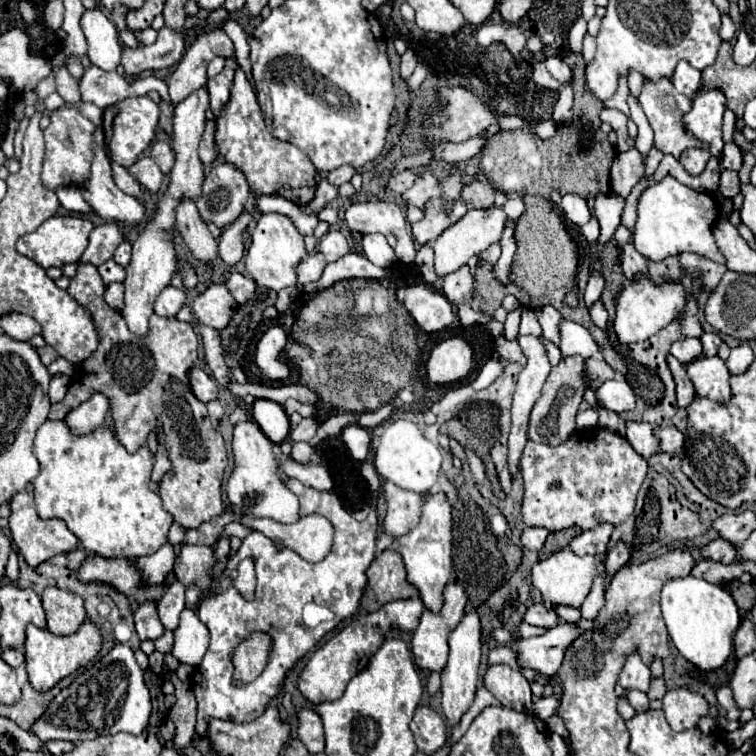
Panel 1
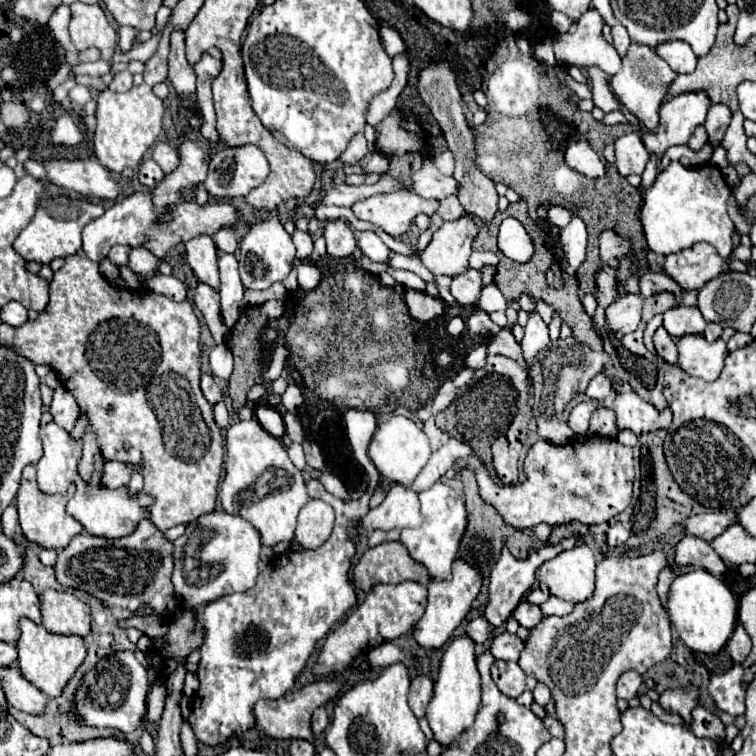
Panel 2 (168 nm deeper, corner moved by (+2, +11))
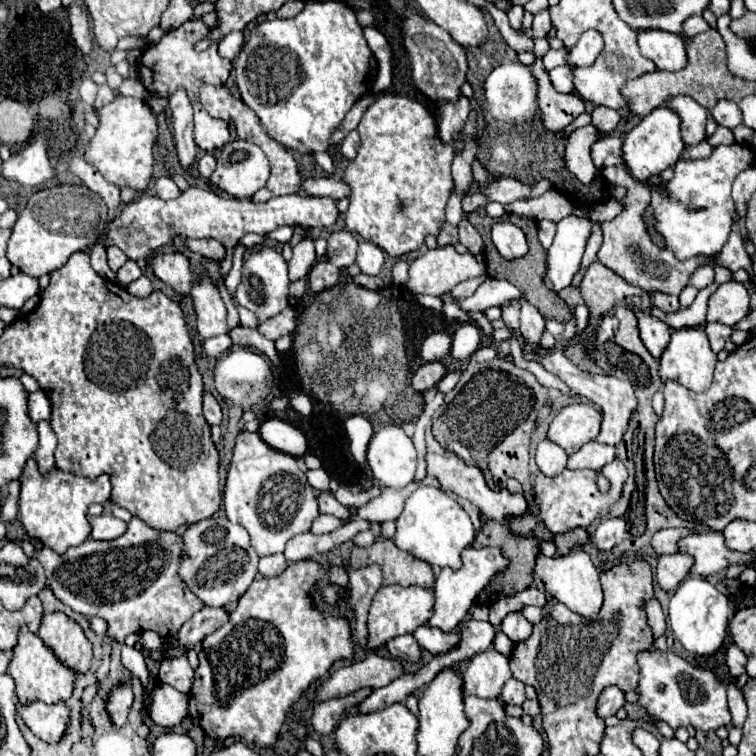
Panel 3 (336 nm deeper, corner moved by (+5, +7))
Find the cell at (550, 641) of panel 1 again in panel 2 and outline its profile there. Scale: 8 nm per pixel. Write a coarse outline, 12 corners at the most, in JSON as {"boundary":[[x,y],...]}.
{"boundary":[[503,632],[491,652],[499,660],[519,660],[525,640]]}

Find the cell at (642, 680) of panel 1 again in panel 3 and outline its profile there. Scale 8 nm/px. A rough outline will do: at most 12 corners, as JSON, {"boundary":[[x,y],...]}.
{"boundary":[[610,686],[596,702],[596,714],[604,720],[624,706],[624,692]]}

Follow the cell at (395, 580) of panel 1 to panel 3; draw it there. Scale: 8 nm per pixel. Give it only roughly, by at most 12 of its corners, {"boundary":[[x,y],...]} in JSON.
{"boundary":[[390,538],[350,550],[352,566],[380,564],[384,584],[432,590],[428,562]]}

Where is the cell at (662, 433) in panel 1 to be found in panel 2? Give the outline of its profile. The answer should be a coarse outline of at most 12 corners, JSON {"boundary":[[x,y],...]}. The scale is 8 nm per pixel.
{"boundary":[[625,382],[611,402],[617,428],[637,436],[671,428],[671,410],[659,412]]}

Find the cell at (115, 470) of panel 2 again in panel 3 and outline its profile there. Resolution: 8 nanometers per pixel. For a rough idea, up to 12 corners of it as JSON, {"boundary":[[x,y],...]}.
{"boundary":[[34,458],[20,520],[58,554],[90,536],[88,506],[109,500],[109,476],[88,480]]}

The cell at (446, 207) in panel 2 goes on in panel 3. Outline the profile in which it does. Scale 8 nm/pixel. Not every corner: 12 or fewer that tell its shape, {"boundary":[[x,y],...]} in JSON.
{"boundary":[[444,222],[438,246],[458,242],[458,230]]}

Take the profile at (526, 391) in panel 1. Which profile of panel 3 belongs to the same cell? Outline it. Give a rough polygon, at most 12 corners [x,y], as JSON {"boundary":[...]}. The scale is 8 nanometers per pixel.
{"boundary":[[522,300],[520,332],[536,344],[544,332],[542,314]]}

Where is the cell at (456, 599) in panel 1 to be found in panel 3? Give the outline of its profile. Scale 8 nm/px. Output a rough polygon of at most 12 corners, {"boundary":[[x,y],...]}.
{"boundary":[[464,548],[462,568],[442,568],[428,620],[452,632],[508,558]]}

